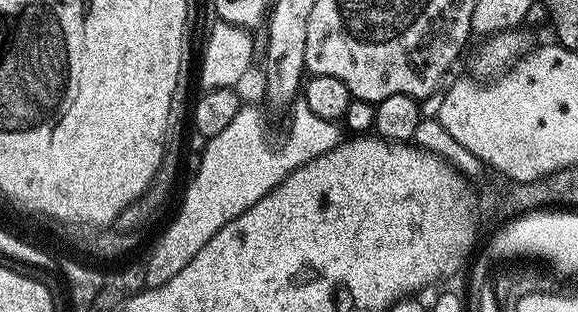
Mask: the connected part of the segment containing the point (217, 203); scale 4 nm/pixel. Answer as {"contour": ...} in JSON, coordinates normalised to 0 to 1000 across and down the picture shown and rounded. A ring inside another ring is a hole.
{"contour":[[[516,317],[509,330],[502,349],[502,417],[483,465],[467,455],[460,429],[460,375],[445,333],[420,333],[408,381],[401,381],[381,433],[355,455],[356,481],[343,516],[343,545],[332,554],[336,596],[329,606],[329,631],[322,631],[322,670],[315,670],[308,708],[292,699],[289,734],[249,846],[249,901],[258,923],[273,926],[291,907],[298,881],[332,843],[339,804],[346,804],[381,728],[408,702],[408,689],[422,689],[429,663],[457,638],[457,625],[469,619],[505,548],[574,484],[593,449],[593,417],[580,391],[540,369],[526,321]]]}

